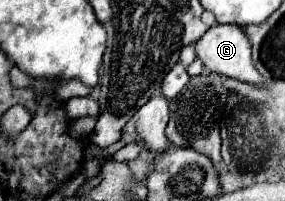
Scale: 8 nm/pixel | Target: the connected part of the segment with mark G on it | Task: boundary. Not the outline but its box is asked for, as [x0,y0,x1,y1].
[194,24,262,84]

